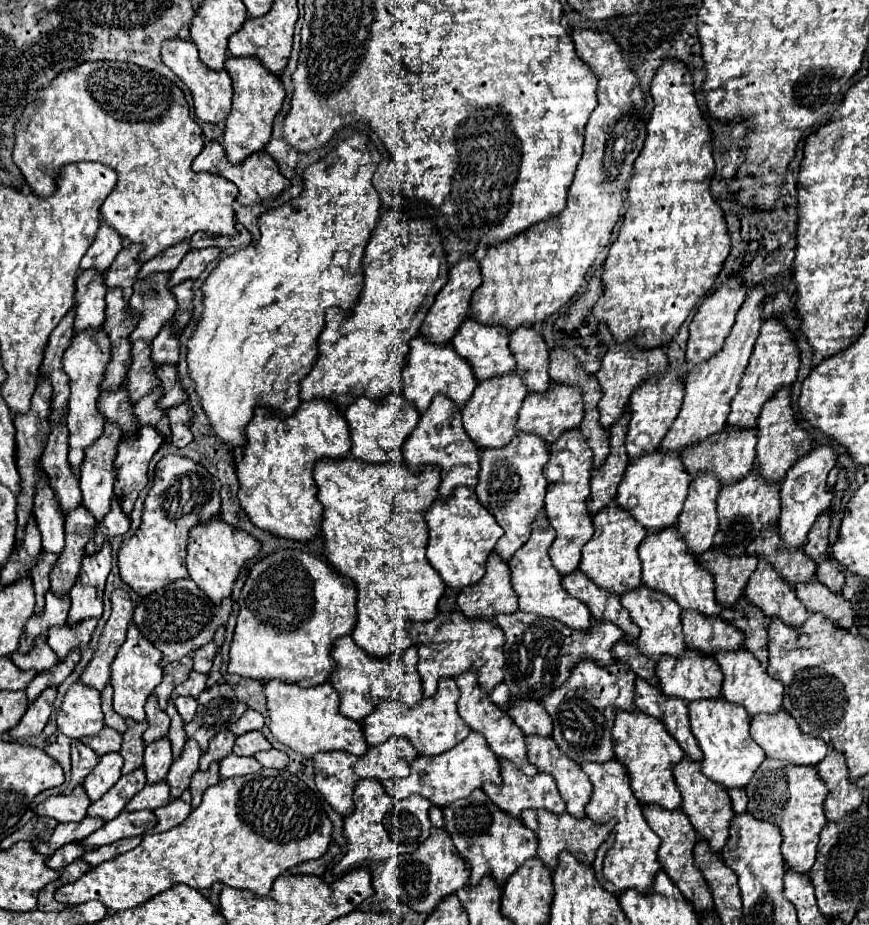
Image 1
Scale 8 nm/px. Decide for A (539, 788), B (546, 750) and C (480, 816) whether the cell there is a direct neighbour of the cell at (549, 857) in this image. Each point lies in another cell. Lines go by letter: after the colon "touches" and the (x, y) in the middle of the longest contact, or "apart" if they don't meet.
A: touches (541, 809)
B: touches (573, 816)
C: touches (533, 831)

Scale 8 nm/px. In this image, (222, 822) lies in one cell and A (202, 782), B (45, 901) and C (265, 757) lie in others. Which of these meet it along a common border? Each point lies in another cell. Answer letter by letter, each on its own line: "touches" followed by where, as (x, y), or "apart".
A: touches (203, 793)
B: touches (56, 898)
C: touches (274, 768)

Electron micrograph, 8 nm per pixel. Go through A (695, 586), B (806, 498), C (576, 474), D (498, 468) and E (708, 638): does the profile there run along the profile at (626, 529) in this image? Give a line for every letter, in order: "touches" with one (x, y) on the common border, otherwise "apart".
A: touches (639, 557)
B: apart
C: touches (588, 541)
D: apart
E: apart

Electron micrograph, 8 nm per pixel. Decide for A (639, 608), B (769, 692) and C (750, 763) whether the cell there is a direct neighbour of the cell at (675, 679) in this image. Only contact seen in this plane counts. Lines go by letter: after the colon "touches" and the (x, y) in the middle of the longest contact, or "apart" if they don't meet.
A: touches (672, 655)
B: touches (721, 673)
C: touches (704, 698)

